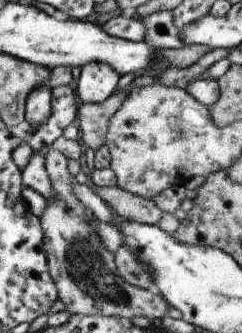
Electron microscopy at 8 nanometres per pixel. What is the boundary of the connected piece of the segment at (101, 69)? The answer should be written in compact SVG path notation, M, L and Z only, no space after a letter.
M87 63L81 70L76 89L81 103L104 103L118 89L121 77L109 63Z

